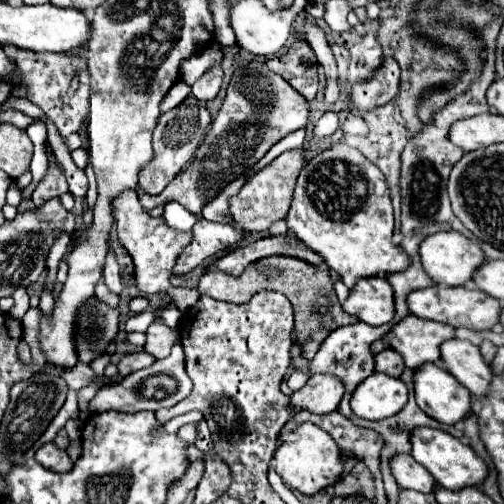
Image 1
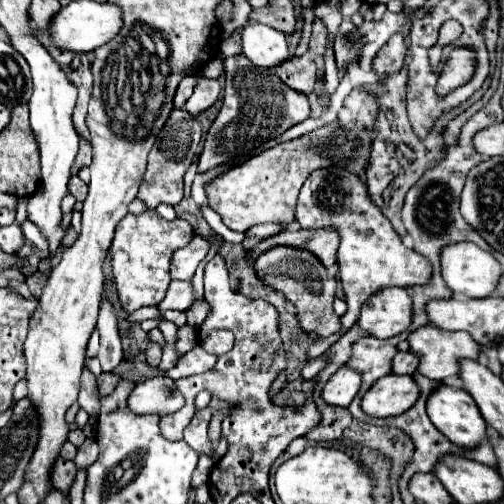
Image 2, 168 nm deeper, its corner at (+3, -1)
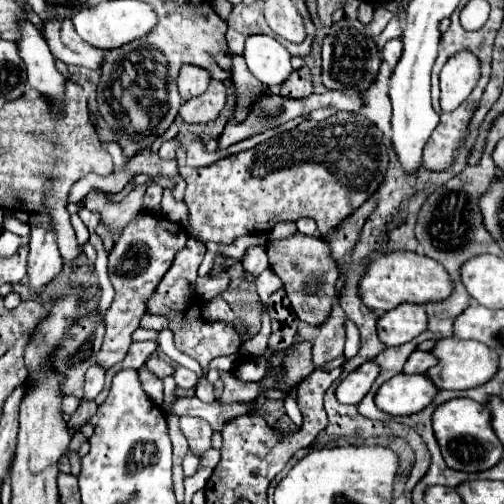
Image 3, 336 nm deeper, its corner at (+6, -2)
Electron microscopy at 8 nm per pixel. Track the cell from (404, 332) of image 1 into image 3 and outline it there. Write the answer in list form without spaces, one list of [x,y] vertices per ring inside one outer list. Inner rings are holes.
[[[446,337],[446,339],[438,339],[430,351],[436,353],[438,365],[436,371],[430,371],[426,375],[432,379],[432,383],[438,389],[470,389],[470,387],[484,385],[488,379],[492,379],[492,375],[498,369],[498,355],[490,347],[478,341],[458,341]]]

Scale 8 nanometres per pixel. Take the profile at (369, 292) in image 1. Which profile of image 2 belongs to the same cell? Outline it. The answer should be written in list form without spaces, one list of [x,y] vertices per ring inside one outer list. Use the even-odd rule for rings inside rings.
[[[387,288],[379,296],[371,296],[363,306],[359,326],[375,338],[387,340],[405,332],[413,320],[413,300],[403,288]]]

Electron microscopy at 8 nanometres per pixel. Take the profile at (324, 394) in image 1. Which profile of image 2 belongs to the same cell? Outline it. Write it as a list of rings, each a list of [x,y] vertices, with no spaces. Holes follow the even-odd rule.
[[[341,368],[333,374],[333,378],[325,384],[323,398],[327,404],[349,406],[361,388],[361,376],[351,368]]]

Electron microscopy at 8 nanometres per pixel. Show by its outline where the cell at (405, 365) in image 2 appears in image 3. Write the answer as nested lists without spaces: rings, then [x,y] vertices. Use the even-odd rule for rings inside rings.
[[[414,351],[408,361],[404,363],[404,373],[424,373],[426,369],[430,369],[432,365],[436,365],[436,357],[432,353],[424,353],[424,351]]]

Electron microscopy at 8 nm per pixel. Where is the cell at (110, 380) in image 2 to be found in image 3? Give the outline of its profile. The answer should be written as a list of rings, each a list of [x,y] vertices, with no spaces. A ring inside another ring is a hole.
[[[80,401],[80,407],[72,413],[72,417],[70,417],[70,421],[68,421],[68,427],[74,429],[74,427],[78,427],[78,425],[84,425],[84,423],[96,413],[96,409],[98,409],[96,401]]]

